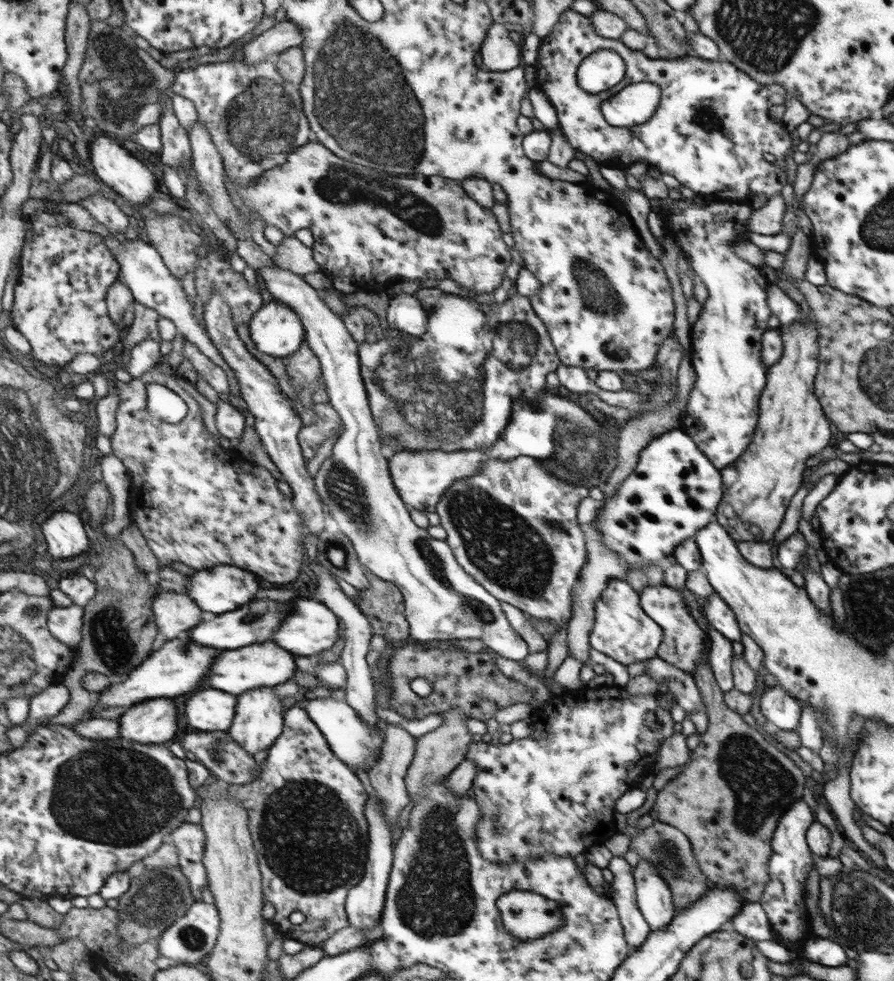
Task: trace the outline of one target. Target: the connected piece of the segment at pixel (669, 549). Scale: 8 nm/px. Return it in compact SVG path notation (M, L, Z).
M678 428L670 430L670 432L660 434L648 443L648 446L640 452L639 461L635 466L633 473L631 473L628 478L620 484L620 486L618 486L618 494L616 494L614 498L610 498L608 502L604 502L604 500L598 502L596 508L596 518L592 521L594 521L594 523L598 525L598 529L602 531L602 543L604 543L606 547L610 547L612 551L620 553L620 557L624 557L624 559L626 559L626 563L628 563L628 570L640 569L644 567L644 565L648 564L666 565L667 555L674 554L675 550L678 548L678 545L683 544L683 542L694 536L697 536L697 533L700 532L701 529L706 528L706 525L710 524L710 521L717 520L715 518L715 514L716 509L718 509L718 505L722 500L722 495L721 470L710 462L709 457L700 449L696 443L696 440L691 435L686 434L685 431Z

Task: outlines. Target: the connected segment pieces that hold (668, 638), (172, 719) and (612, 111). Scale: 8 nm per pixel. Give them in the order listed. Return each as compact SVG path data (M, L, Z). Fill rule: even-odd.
M666 584L656 586L646 586L640 594L641 606L645 609L645 613L658 626L665 631L665 638L661 642L661 649L658 650L658 658L674 665L674 667L686 672L687 674L696 673L698 664L702 662L702 653L706 653L708 647L709 635L706 630L702 630L702 626L693 616L693 608L686 602L686 598L682 592L676 588L669 587Z
M168 698L142 702L120 718L121 738L144 745L167 745L178 734L178 704Z
M650 82L622 87L614 98L606 98L603 102L606 122L638 130L660 108L661 92L661 88Z

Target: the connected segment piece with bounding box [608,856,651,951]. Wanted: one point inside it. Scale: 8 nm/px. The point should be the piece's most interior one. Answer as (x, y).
(636, 929)

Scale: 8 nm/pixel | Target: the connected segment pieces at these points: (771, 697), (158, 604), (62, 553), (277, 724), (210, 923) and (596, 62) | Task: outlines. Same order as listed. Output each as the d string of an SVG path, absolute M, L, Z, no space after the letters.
M780 686L765 688L760 694L761 714L769 724L775 724L782 730L797 730L800 725L801 704Z
M163 588L162 593L154 597L154 610L161 632L170 640L187 635L204 621L204 614L209 614L189 594Z
M58 512L44 524L44 534L49 544L48 552L56 560L73 559L91 550L90 536L79 514Z
M264 686L249 693L242 694L240 706L237 707L237 719L229 731L252 755L264 749L273 749L277 741L285 734L284 698L276 694L274 686Z
M196 902L186 915L179 918L162 936L160 946L164 957L177 962L204 962L214 953L221 934L221 910L215 903Z
M599 50L581 62L579 81L589 93L606 93L606 90L620 86L625 75L624 59L609 50Z

